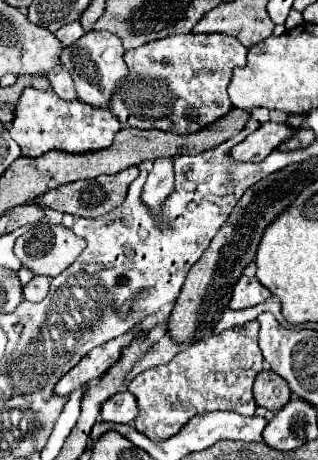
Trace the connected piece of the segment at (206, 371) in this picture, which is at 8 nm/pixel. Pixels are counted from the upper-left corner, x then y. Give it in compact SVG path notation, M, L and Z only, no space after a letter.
M257 320L247 322L243 326L225 330L217 336L211 336L207 340L191 344L187 350L181 350L165 366L157 366L157 368L137 374L127 384L127 390L131 394L135 394L137 408L139 408L139 414L133 420L133 426L141 434L149 436L151 440L165 440L165 438L173 436L175 432L179 432L181 426L195 414L203 414L203 412L211 412L211 410L231 410L231 412L237 412L243 416L253 416L255 414L255 398L253 398L251 386L253 386L257 372L263 370L263 356L257 346L257 332L259 332Z

